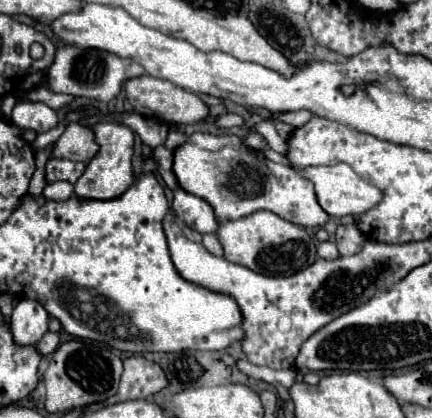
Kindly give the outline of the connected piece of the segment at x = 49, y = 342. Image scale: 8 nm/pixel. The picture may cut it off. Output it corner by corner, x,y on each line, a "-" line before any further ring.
48,331
48,333
40,339
40,343
38,343
38,351
40,351
42,355
50,355
52,351
56,351
58,345
60,345
60,333

